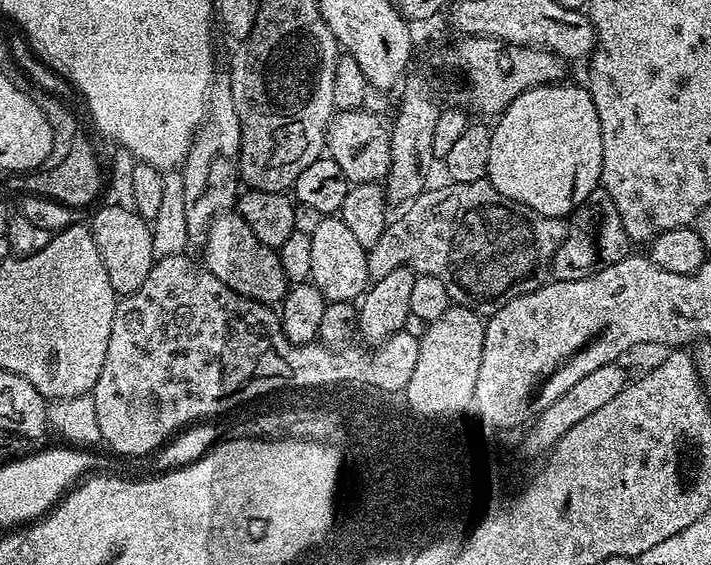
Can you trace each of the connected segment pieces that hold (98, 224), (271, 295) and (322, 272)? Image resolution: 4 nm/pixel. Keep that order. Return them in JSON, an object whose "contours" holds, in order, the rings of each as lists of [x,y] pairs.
{"contours":[[[[103,205],[98,207],[92,216],[90,227],[92,237],[98,246],[98,254],[102,254],[102,266],[106,268],[106,278],[110,278],[110,286],[114,286],[117,297],[129,296],[142,282],[154,263],[154,246],[149,221],[140,217],[136,211],[122,210],[121,207]]],[[[239,214],[216,216],[204,236],[202,251],[204,251],[202,264],[207,272],[218,278],[218,282],[230,286],[230,290],[248,300],[276,306],[284,299],[284,294],[290,287],[280,265],[279,251],[258,242],[258,238],[254,238],[254,230],[246,226],[246,222]]],[[[325,215],[310,236],[310,282],[328,302],[359,301],[370,287],[368,253],[339,215]]]]}

